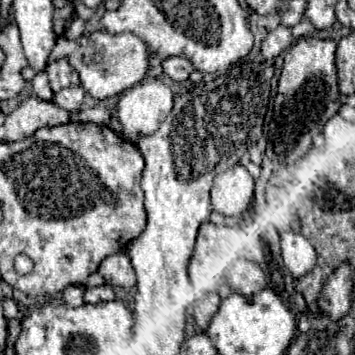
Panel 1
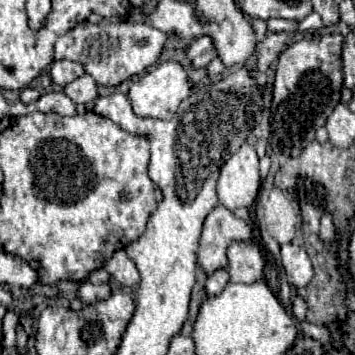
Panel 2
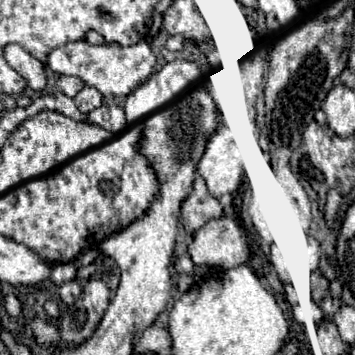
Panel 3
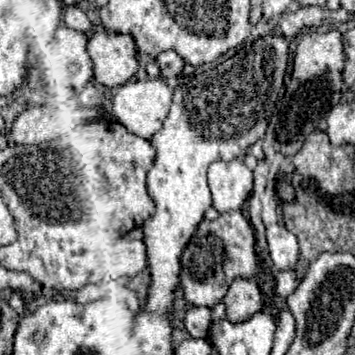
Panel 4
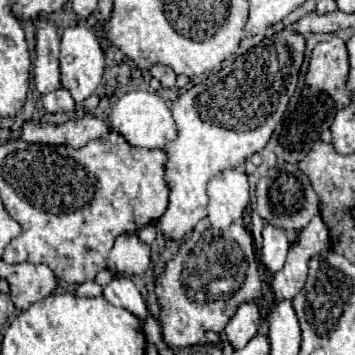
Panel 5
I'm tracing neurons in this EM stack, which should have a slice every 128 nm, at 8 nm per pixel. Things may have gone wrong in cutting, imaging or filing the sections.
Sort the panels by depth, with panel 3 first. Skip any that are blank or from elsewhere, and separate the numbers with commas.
3, 2, 1, 4, 5

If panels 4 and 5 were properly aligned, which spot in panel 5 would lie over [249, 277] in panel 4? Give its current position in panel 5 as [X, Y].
[251, 283]

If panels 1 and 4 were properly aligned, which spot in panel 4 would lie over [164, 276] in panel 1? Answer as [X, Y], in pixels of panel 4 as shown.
[167, 264]

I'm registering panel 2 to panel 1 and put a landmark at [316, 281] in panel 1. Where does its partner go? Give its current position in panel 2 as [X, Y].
[310, 286]

